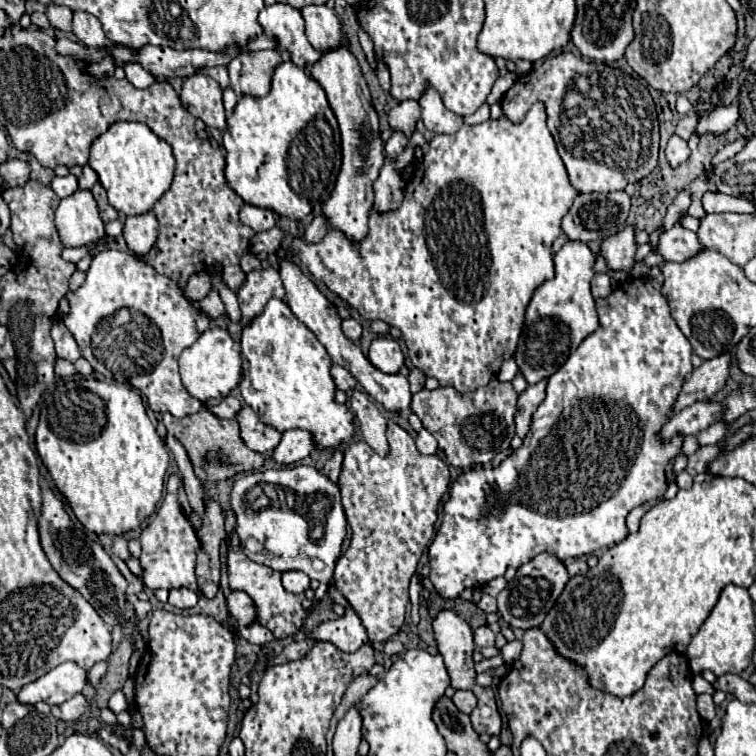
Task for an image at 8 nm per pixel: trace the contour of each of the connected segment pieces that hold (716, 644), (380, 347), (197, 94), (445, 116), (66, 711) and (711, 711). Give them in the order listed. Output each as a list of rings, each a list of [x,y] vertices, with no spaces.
[[[729,583],[721,595],[717,605],[713,607],[711,615],[699,629],[699,633],[693,637],[689,649],[687,649],[687,659],[689,667],[693,673],[701,673],[705,669],[713,671],[715,675],[725,675],[725,673],[741,673],[743,669],[749,667],[753,649],[755,649],[755,613],[753,613],[753,601],[751,595],[747,593],[745,587]]]
[[[377,337],[377,339],[373,339],[367,357],[383,373],[399,373],[399,369],[403,367],[401,347],[391,337]]]
[[[197,73],[187,77],[181,89],[181,103],[193,117],[203,119],[209,129],[225,129],[223,89],[215,79]]]
[[[433,89],[425,91],[425,97],[419,99],[421,105],[421,119],[425,123],[425,127],[433,133],[457,133],[457,129],[463,125],[463,117],[457,117],[455,113],[447,111],[441,105],[441,99],[437,97],[437,93],[433,93]]]
[[[77,693],[77,695],[71,697],[69,701],[51,707],[51,713],[53,713],[55,719],[61,719],[61,721],[67,721],[67,723],[73,723],[73,721],[77,721],[77,719],[85,713],[85,707],[87,707],[85,697],[83,697],[81,693]]]
[[[700,694],[697,696],[697,709],[700,717],[705,722],[710,722],[716,714],[716,705],[712,695]]]

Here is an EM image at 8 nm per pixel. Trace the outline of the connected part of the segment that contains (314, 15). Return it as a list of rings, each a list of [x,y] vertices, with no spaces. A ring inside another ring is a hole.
[[[307,5],[301,9],[301,15],[305,19],[305,33],[309,43],[319,49],[333,49],[333,45],[337,45],[337,41],[341,41],[343,37],[343,25],[337,19],[335,11],[329,9],[327,5]]]

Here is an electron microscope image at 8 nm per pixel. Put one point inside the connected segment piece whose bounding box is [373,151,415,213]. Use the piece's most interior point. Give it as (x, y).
(388, 188)

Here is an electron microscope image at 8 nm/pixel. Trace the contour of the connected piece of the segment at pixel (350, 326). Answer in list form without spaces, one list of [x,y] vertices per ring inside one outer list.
[[[349,317],[349,319],[343,319],[341,327],[343,327],[343,333],[345,333],[345,337],[347,337],[347,339],[351,339],[351,341],[357,341],[357,339],[361,337],[361,325],[359,325],[359,321],[355,321],[353,317]]]

